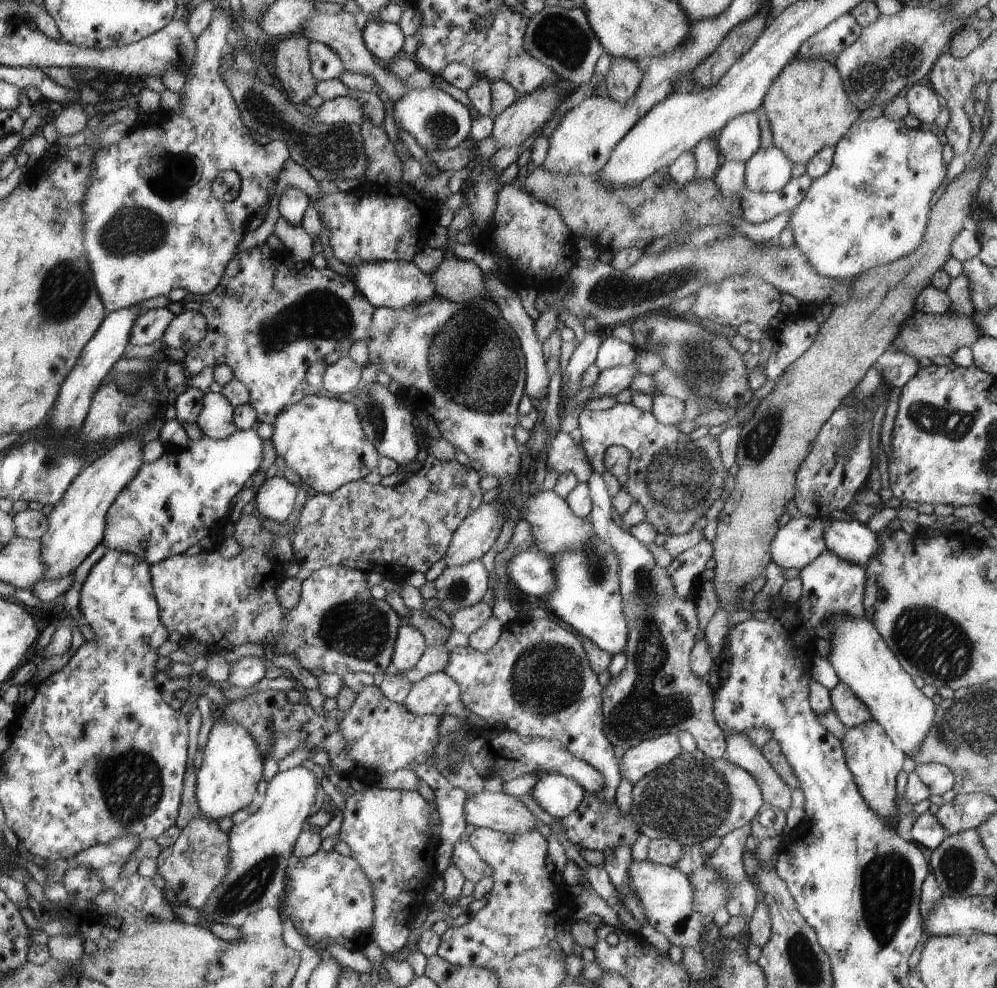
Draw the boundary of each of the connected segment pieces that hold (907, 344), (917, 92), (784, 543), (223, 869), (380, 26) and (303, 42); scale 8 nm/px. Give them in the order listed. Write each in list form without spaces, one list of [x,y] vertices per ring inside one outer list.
[[[916,311],[903,324],[902,332],[900,332],[898,338],[892,344],[893,349],[914,357],[916,360],[920,358],[931,359],[933,356],[940,356],[940,354],[950,356],[959,348],[971,347],[981,335],[975,325],[974,315],[965,317],[955,315],[952,312],[935,315]]]
[[[915,84],[906,93],[909,113],[920,122],[934,122],[944,105],[942,97],[930,84]]]
[[[806,515],[791,518],[772,540],[772,560],[783,569],[807,567],[827,550],[823,534],[828,523]]]
[[[202,816],[190,820],[184,828],[181,828],[181,833],[174,844],[161,850],[161,853],[156,858],[157,873],[164,878],[166,888],[174,890],[181,905],[199,909],[203,908],[204,904],[208,902],[212,891],[222,882],[229,869],[231,852],[228,839],[229,834],[220,830],[218,821]]]
[[[372,16],[361,31],[364,44],[378,62],[387,64],[402,54],[405,36],[396,23],[387,23]]]
[[[300,34],[287,35],[285,38],[278,38],[276,44],[276,63],[275,73],[280,80],[282,90],[289,96],[289,101],[292,104],[307,104],[308,98],[314,94],[314,86],[316,86],[315,75],[310,74],[311,60],[308,60],[308,40],[300,38]]]

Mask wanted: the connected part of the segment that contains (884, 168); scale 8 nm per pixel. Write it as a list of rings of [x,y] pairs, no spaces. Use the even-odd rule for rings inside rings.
[[[884,115],[878,116],[872,120],[858,120],[854,123],[843,139],[835,144],[835,154],[833,156],[832,166],[824,176],[817,178],[811,184],[810,190],[807,192],[806,198],[794,210],[789,220],[790,228],[792,228],[794,245],[798,245],[804,256],[808,257],[812,266],[816,268],[821,275],[832,277],[838,280],[847,278],[856,278],[864,271],[870,271],[871,268],[892,263],[895,260],[902,259],[903,256],[910,255],[923,244],[924,232],[926,230],[926,220],[930,220],[928,212],[931,212],[930,202],[934,192],[940,188],[940,184],[946,178],[946,162],[942,156],[942,144],[940,140],[932,134],[931,131],[910,130],[906,128],[900,121],[890,120]]]

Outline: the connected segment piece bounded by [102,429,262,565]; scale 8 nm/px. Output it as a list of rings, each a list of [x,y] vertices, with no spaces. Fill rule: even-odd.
[[[241,430],[225,439],[189,439],[185,447],[167,449],[157,460],[144,463],[107,512],[103,545],[155,565],[210,537],[210,530],[224,522],[210,518],[224,518],[230,500],[260,468],[262,448],[252,446],[260,446],[256,432]],[[236,446],[246,446],[248,452],[234,452]]]

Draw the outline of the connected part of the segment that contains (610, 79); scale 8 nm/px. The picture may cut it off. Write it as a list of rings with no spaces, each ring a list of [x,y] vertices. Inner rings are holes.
[[[613,57],[605,76],[609,96],[615,101],[628,100],[636,92],[642,77],[643,70],[636,61]]]

